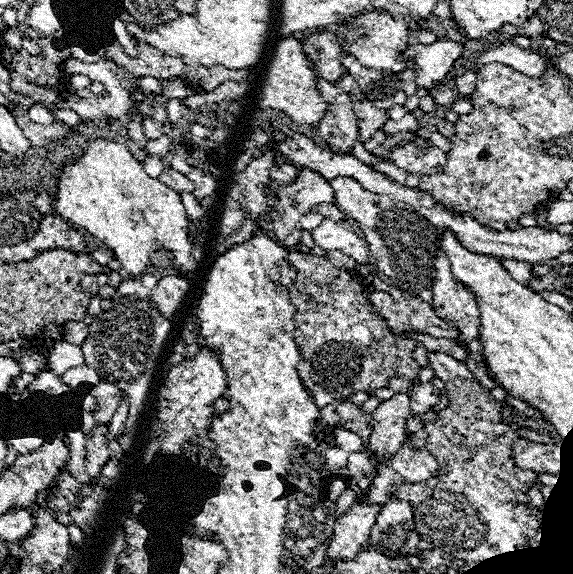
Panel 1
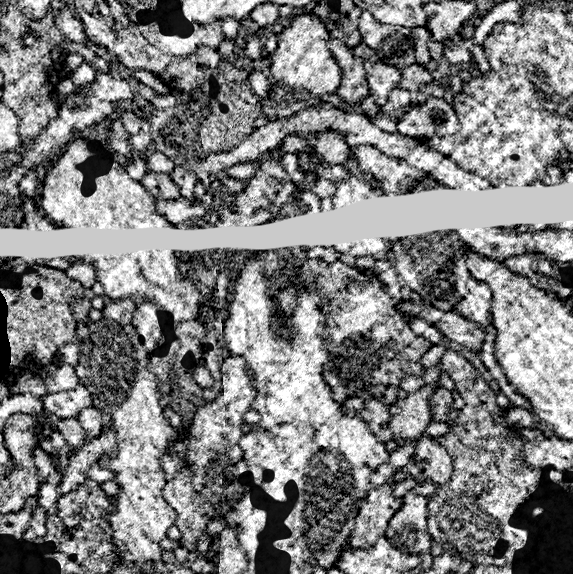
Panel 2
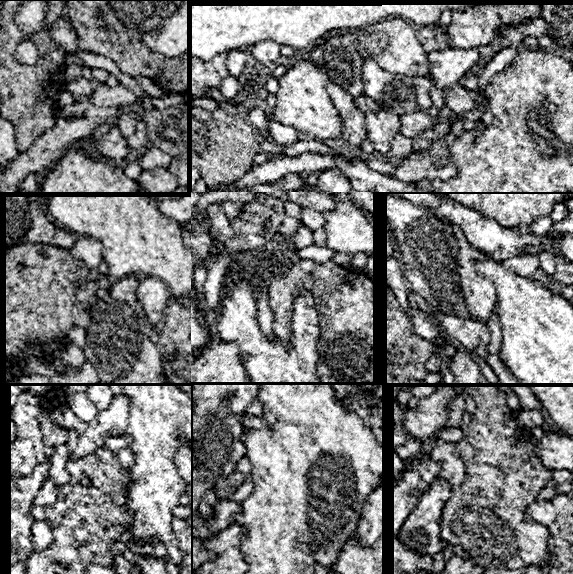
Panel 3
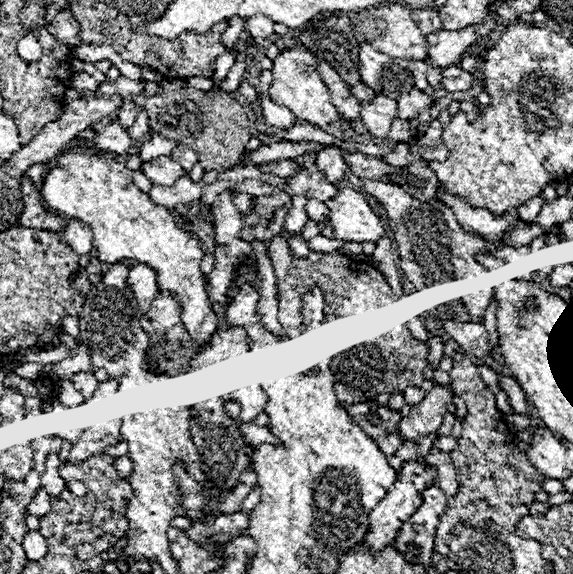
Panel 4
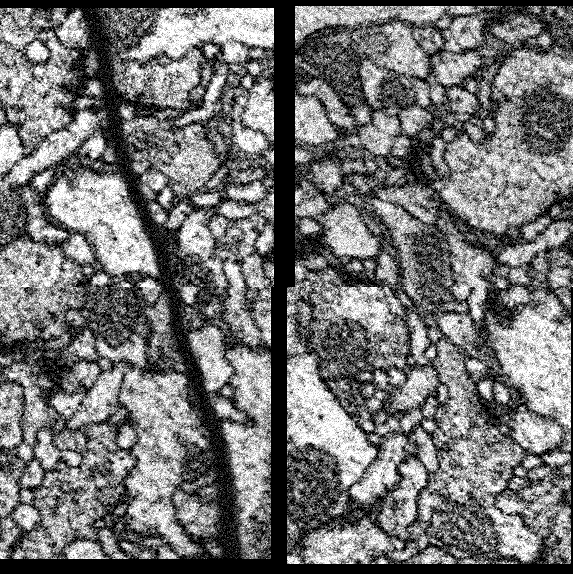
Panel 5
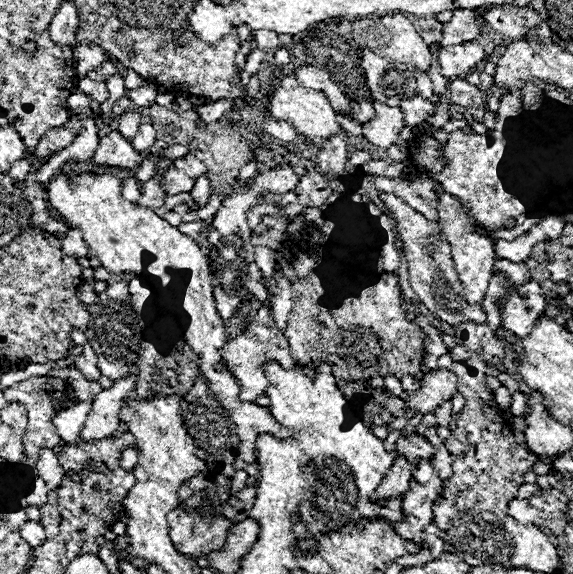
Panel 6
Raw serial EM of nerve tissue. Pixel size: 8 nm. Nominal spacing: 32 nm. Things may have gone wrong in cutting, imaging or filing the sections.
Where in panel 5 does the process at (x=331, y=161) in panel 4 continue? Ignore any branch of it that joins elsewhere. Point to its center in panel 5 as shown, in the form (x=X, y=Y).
(x=325, y=174)

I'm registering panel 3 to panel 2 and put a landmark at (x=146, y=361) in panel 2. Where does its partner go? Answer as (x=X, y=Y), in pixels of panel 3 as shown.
(x=151, y=331)

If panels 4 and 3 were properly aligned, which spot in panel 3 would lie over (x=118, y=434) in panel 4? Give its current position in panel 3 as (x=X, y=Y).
(x=126, y=426)

